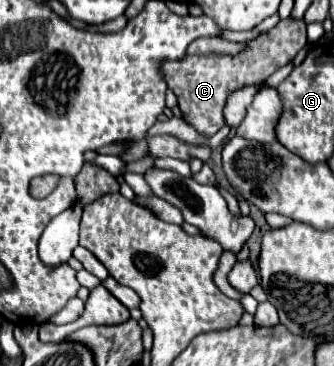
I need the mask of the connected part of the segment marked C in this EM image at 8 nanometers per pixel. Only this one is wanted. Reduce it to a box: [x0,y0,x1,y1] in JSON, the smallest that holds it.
[163,19,307,137]

